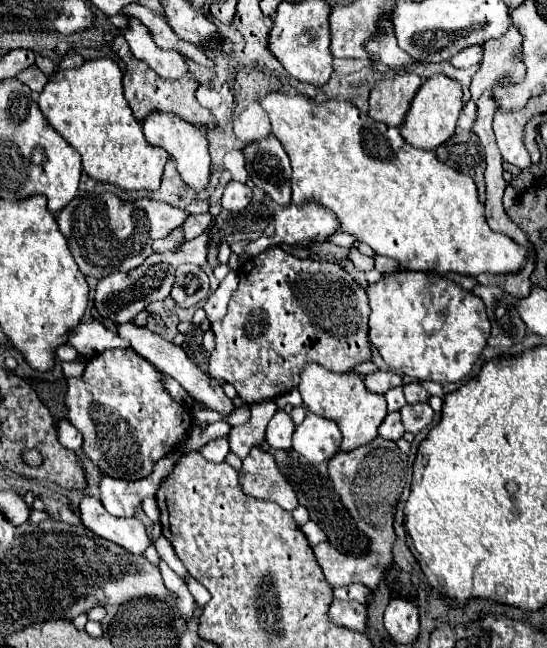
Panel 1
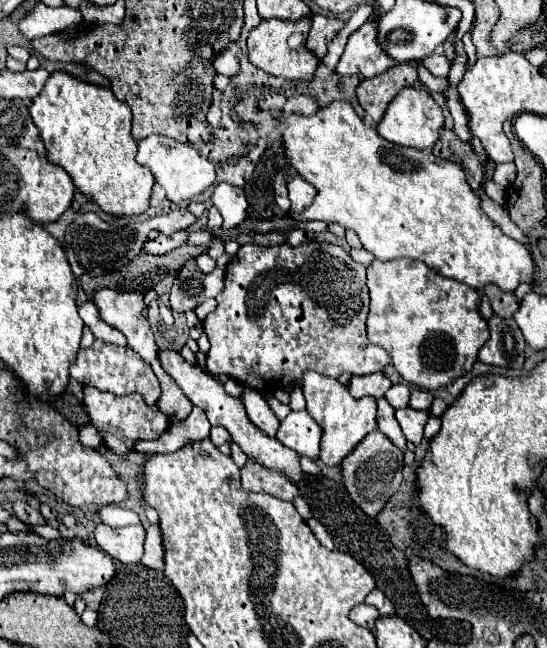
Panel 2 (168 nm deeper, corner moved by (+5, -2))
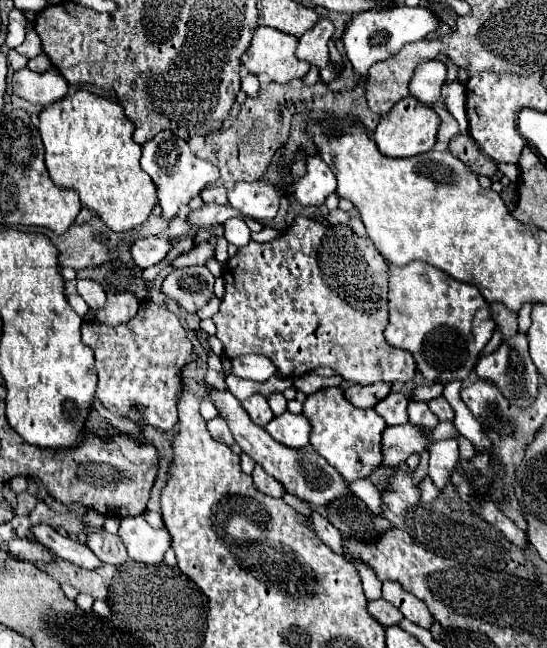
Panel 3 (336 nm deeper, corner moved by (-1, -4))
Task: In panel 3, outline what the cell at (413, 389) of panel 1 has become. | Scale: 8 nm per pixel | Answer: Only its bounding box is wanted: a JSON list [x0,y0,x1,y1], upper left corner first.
[429,397,455,421]

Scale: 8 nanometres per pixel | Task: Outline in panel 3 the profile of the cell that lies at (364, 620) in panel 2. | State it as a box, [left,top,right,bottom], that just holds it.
[367,599,403,627]

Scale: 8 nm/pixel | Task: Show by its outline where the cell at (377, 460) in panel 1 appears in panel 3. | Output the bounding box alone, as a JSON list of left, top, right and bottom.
[381,421,459,469]

